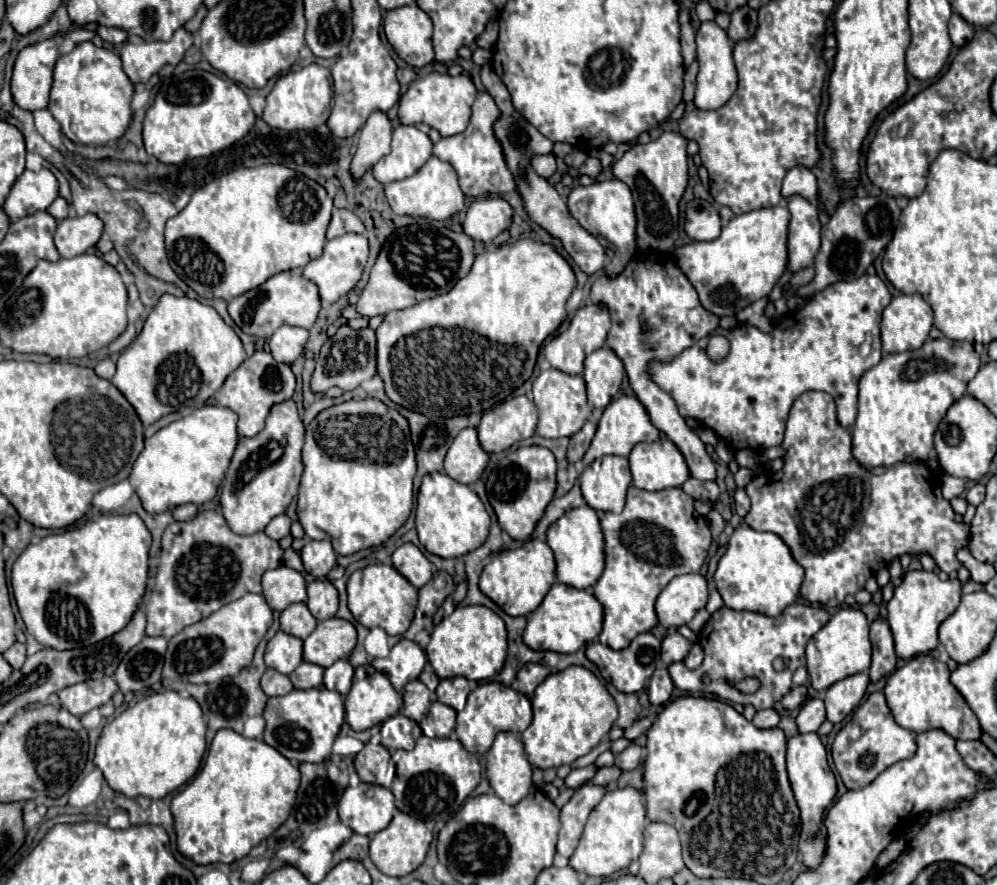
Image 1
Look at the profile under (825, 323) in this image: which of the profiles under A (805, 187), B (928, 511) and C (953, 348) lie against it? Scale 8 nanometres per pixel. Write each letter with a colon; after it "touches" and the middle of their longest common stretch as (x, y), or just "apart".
A: apart
B: touches (814, 390)
C: touches (857, 389)

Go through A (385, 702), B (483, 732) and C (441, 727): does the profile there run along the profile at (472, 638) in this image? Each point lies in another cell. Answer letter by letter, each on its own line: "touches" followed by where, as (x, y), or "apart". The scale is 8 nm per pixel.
A: apart
B: touches (484, 680)
C: apart

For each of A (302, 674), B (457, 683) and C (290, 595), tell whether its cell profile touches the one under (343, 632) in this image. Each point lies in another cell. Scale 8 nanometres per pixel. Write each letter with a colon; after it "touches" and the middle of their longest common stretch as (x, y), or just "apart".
A: touches (314, 663)
B: apart
C: apart

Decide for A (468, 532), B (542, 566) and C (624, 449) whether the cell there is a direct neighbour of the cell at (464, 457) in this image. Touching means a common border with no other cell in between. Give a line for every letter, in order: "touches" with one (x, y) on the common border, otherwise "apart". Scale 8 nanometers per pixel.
A: touches (456, 480)
B: apart
C: apart

